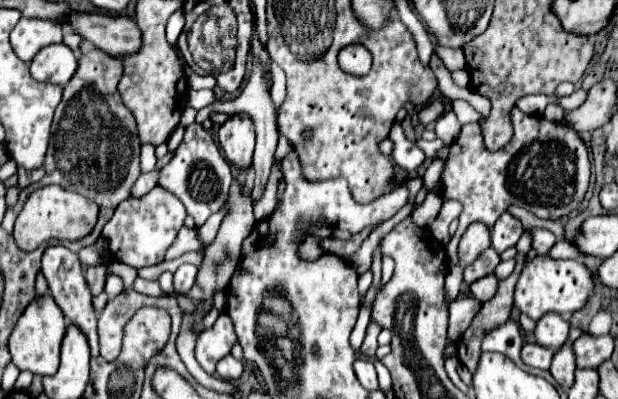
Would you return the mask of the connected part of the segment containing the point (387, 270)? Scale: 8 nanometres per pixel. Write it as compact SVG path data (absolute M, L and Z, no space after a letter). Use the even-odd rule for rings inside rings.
M383 256L382 259L382 277L379 289L383 288L383 286L391 279L394 271L395 263L392 258Z

